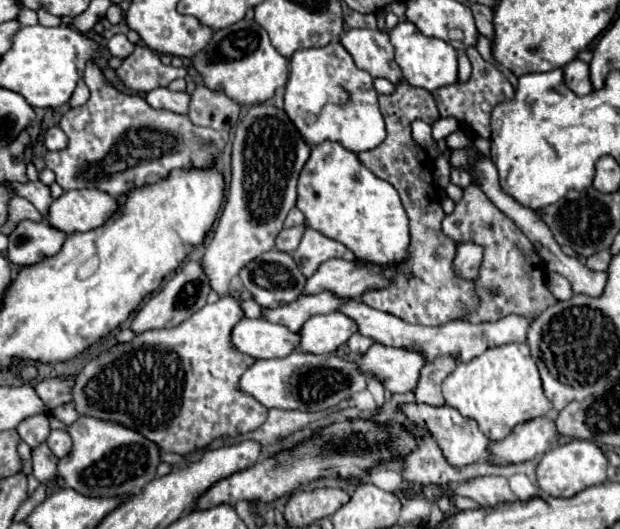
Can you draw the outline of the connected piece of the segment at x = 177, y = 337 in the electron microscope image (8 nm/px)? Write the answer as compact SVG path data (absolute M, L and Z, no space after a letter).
M226 295L212 305L204 305L174 329L148 331L134 337L130 343L114 345L106 353L100 353L72 377L72 403L78 415L96 417L100 421L116 421L118 425L136 429L136 433L156 443L162 453L176 455L186 455L202 449L222 435L240 435L254 431L264 423L268 409L264 409L254 397L248 397L238 389L240 375L254 363L252 357L238 353L230 341L230 331L242 317L244 313L240 309L240 303Z

